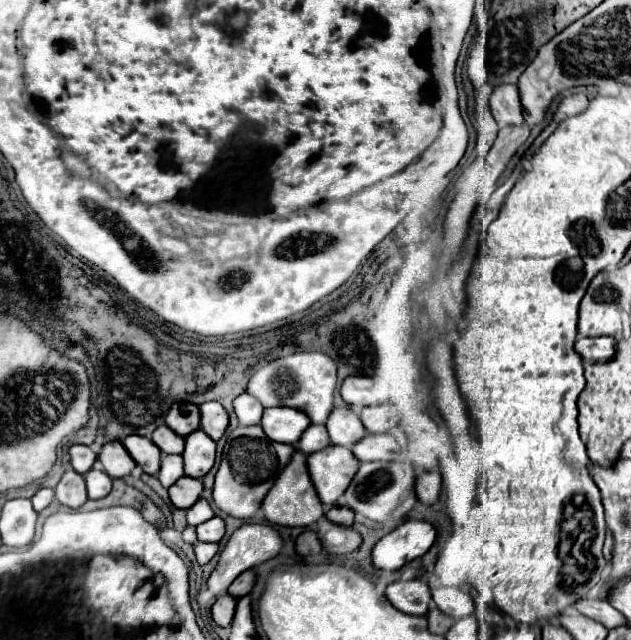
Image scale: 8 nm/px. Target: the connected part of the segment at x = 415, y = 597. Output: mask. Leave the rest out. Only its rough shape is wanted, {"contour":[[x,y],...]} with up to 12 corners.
{"contour":[[421,579],[395,581],[387,599],[403,613],[427,615],[431,591]]}

